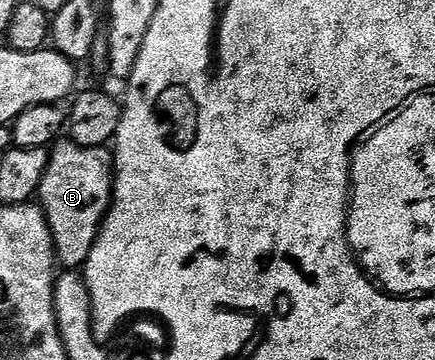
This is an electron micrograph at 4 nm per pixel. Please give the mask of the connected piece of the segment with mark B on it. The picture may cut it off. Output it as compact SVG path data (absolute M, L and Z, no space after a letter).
M62 137L49 148L49 153L48 169L44 169L44 181L40 181L36 199L50 226L57 262L63 268L78 269L85 264L86 258L92 253L102 222L110 211L110 202L114 200L114 152L106 145L81 147L69 137Z

